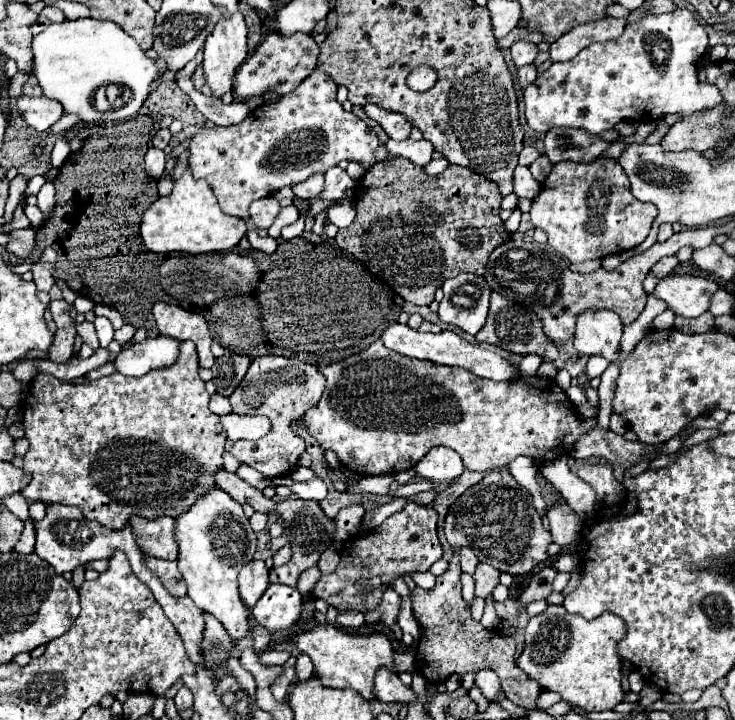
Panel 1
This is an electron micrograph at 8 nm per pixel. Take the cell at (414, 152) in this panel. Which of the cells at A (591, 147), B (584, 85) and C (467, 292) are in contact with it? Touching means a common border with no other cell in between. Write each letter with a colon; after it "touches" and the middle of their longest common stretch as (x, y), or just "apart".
A: apart
B: apart
C: apart

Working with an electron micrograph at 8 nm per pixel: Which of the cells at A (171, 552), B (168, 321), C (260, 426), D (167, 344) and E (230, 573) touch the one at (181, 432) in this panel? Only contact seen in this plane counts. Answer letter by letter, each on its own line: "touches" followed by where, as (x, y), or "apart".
A: touches (149, 517)
B: touches (196, 349)
C: touches (222, 427)
D: touches (153, 369)
E: touches (194, 500)

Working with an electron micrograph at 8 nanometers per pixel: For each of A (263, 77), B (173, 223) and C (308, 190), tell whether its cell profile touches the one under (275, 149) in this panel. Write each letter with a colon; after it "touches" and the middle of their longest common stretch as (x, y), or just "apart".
A: touches (298, 84)
B: touches (215, 196)
C: touches (307, 178)

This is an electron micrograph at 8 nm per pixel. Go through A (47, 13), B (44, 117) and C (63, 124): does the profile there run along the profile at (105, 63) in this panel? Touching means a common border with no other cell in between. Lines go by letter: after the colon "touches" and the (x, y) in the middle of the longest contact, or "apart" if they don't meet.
A: touches (47, 25)
B: touches (56, 100)
C: touches (73, 114)

